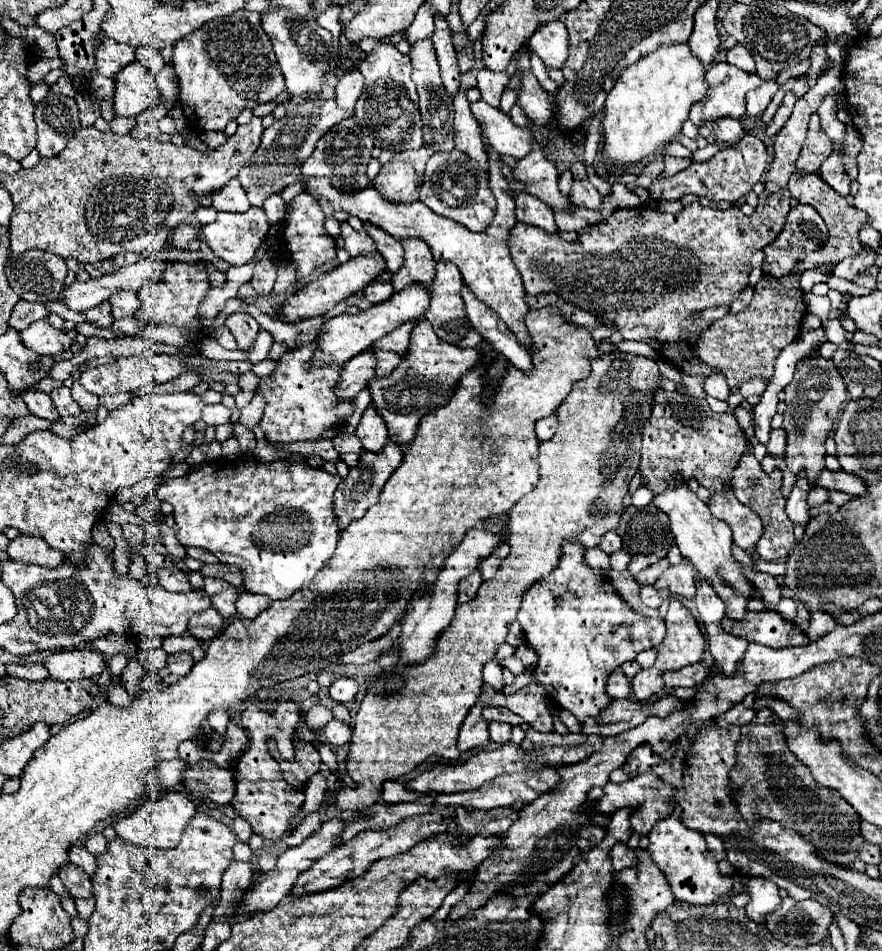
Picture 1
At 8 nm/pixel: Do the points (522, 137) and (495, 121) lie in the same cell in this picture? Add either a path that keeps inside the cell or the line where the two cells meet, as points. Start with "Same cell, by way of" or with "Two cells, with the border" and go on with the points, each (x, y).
Same cell, by way of (510, 133)

